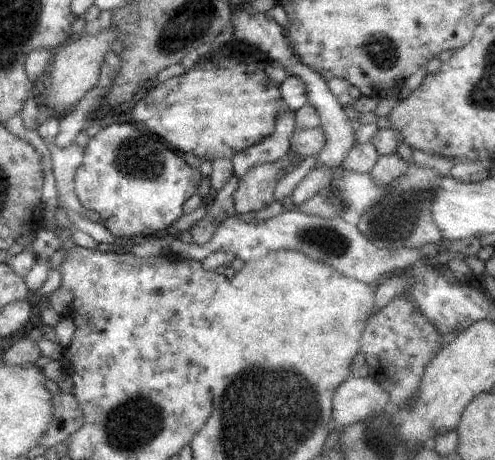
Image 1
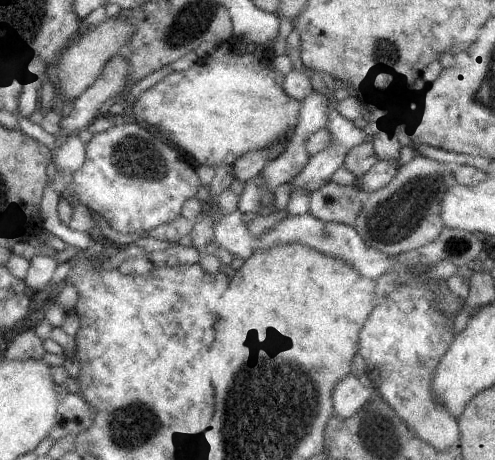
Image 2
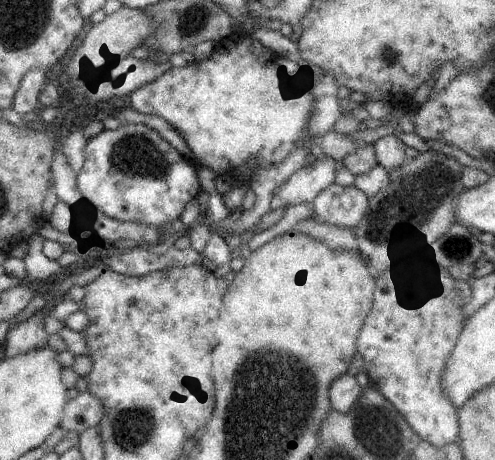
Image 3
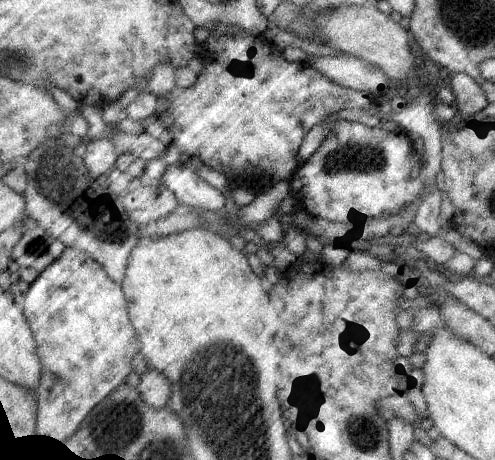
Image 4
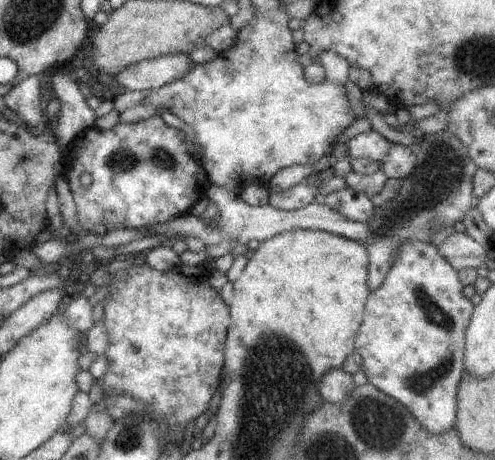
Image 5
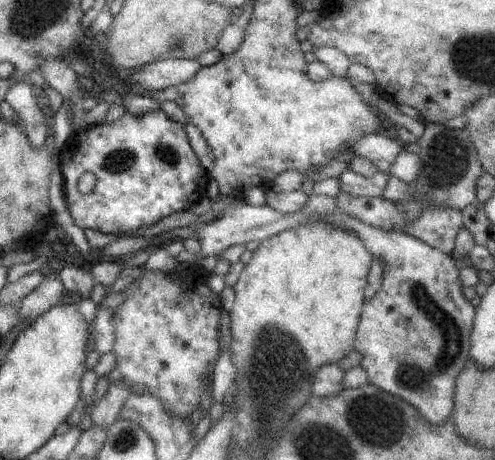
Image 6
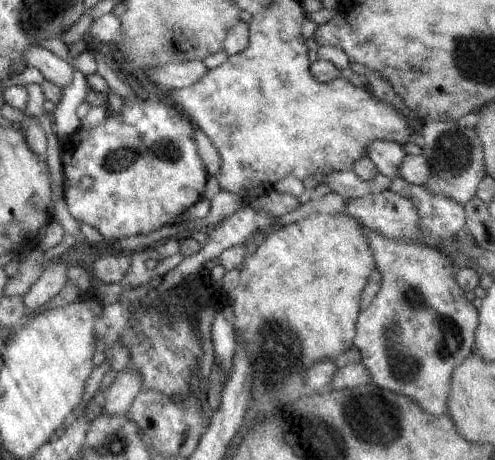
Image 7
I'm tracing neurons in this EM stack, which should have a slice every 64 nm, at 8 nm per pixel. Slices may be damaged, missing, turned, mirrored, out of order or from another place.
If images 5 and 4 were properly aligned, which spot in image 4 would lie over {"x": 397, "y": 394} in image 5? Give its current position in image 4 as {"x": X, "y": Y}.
{"x": 97, "y": 394}

